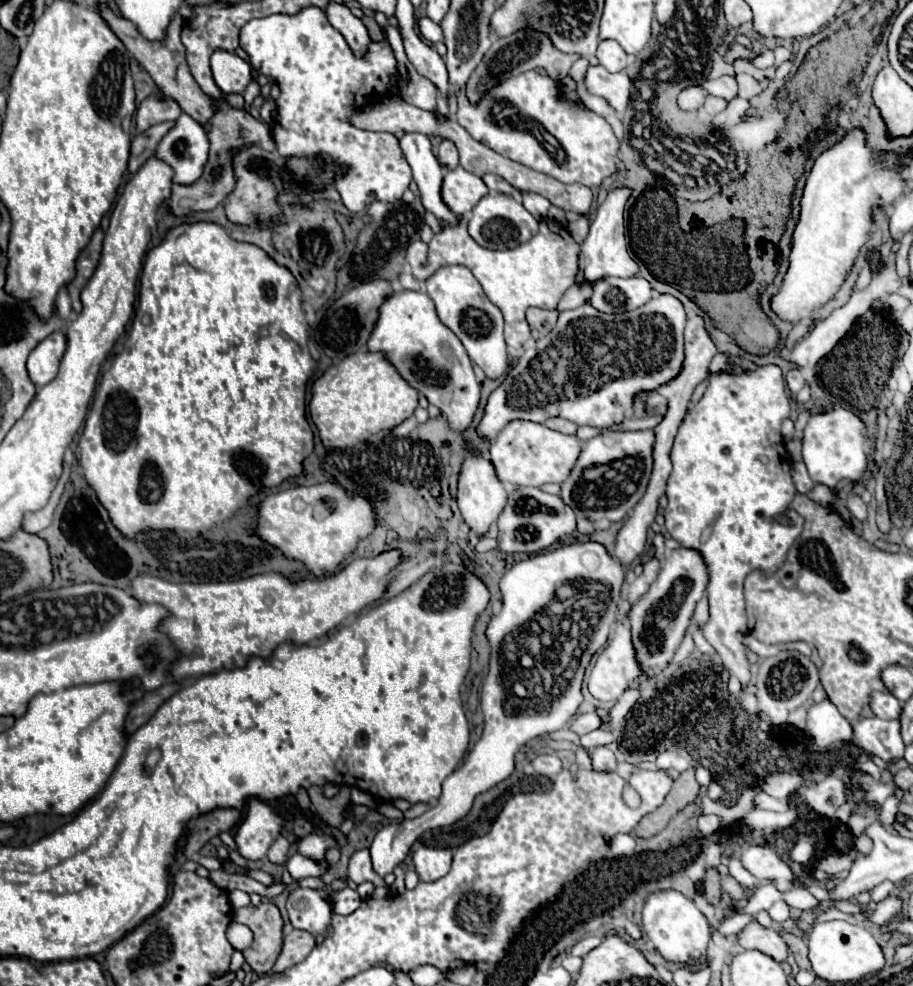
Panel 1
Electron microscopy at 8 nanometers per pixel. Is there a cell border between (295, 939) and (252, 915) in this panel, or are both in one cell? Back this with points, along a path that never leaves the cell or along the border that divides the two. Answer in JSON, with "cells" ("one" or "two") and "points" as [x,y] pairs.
{"cells":"two","points":[[271,973],[272,968],[276,963],[276,960],[280,957],[281,945],[284,943],[284,936],[287,930]]}

